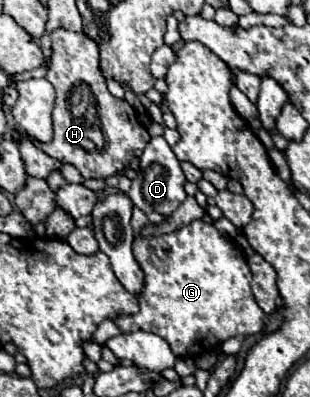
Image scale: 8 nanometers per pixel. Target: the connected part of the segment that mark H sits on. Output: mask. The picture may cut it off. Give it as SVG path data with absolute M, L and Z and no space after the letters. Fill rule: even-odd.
M58 28L52 38L52 66L46 72L46 80L56 90L56 106L52 112L54 138L48 144L32 140L48 156L74 164L84 178L108 178L116 170L122 170L134 156L140 156L146 148L150 134L140 124L136 110L126 100L114 98L98 68L98 46L82 32L70 32ZM76 90L78 112L72 112L72 94Z

